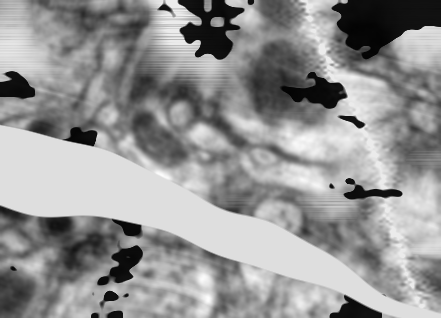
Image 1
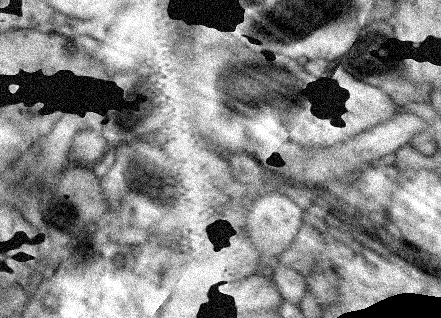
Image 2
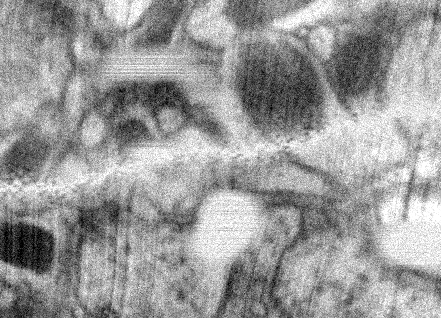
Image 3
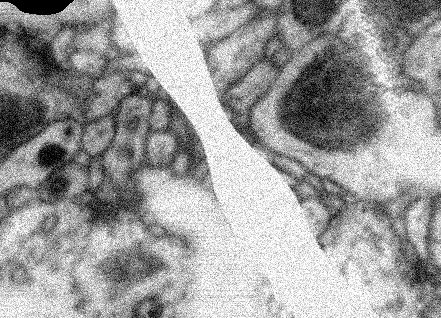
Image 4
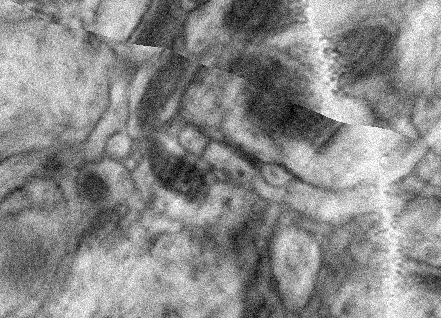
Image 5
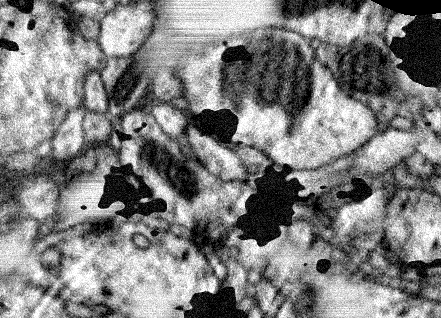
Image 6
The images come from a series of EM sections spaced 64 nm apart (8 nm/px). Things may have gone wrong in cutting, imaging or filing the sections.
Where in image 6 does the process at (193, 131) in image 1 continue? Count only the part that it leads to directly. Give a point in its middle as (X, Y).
(225, 163)

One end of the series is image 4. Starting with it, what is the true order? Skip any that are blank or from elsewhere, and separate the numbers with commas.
4, 3, 1, 5, 2, 6

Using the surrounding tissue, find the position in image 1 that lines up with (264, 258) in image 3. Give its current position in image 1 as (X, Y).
(255, 280)

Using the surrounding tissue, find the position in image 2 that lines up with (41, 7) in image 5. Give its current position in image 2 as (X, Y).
(55, 29)

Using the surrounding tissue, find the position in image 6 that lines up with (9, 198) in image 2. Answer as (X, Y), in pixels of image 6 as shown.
(37, 165)

